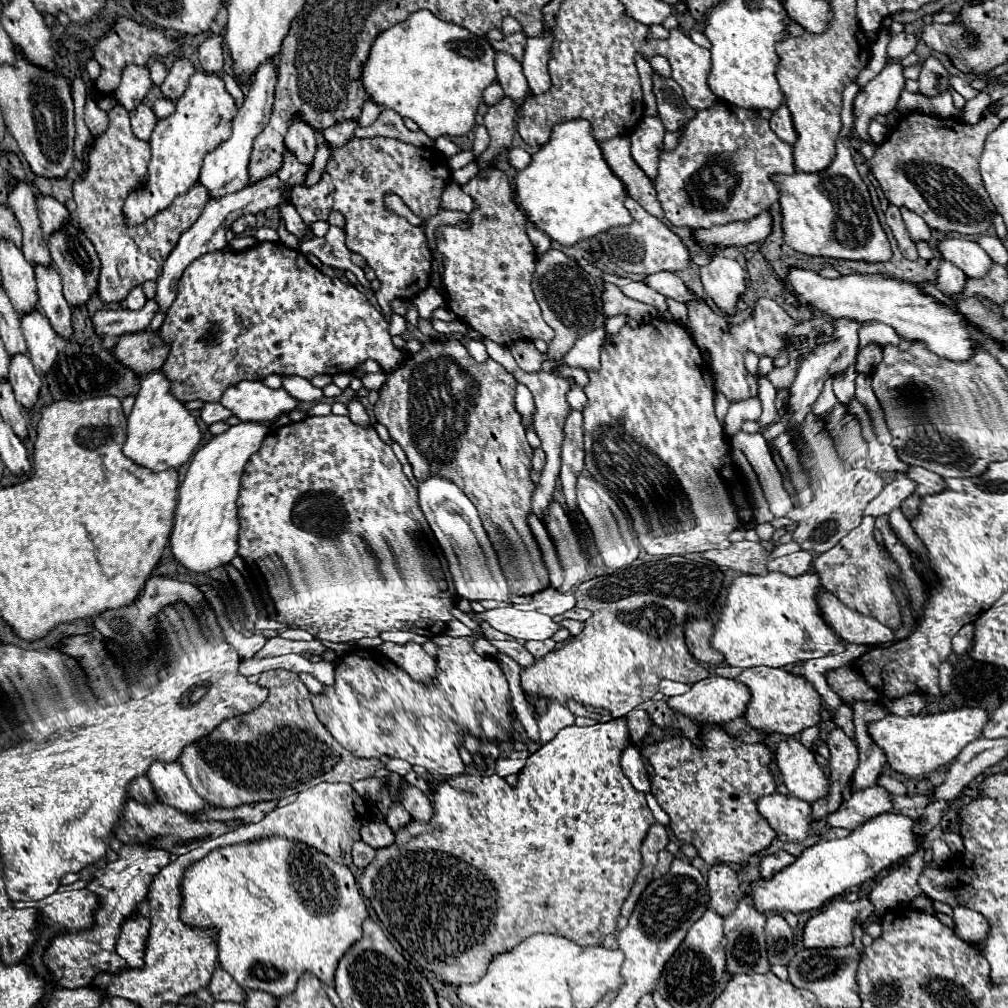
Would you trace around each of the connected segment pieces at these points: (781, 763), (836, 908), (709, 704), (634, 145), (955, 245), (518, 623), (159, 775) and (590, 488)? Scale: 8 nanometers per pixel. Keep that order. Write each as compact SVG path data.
M787 738L777 746L777 766L791 796L809 804L829 794L829 778L817 766L815 756L799 740Z
M866 897L857 902L831 900L827 908L809 918L803 944L807 948L849 946L853 942L853 926L867 920L872 913L873 906Z
M713 674L713 676L709 676L709 678L701 680L701 682L695 682L689 692L669 698L667 704L669 704L669 708L679 710L681 714L689 716L695 722L727 724L727 722L735 720L737 716L745 714L745 708L747 708L749 700L751 700L751 692L749 692L749 688L745 684L741 684L737 680L731 680L731 678L723 678L723 676Z
M643 118L637 128L631 134L631 156L639 164L639 168L655 180L657 176L657 162L659 162L659 148L663 142L665 128L661 124L661 118Z
M965 238L941 240L939 250L945 260L959 266L969 278L983 278L993 266L989 254L975 240L965 240Z
M515 606L487 610L483 614L473 614L479 620L487 620L493 628L517 638L517 640L547 640L557 630L559 624L553 622L551 616L541 612L523 612Z
M155 762L151 764L147 778L165 806L173 806L183 814L195 814L205 810L205 800L191 788L179 762Z
M581 474L577 480L577 502L579 510L583 512L585 520L589 522L593 530L595 544L599 548L599 554L609 568L627 568L633 564L633 560L639 556L639 544L633 542L633 534L627 522L625 512L619 508L619 504L609 496L609 492L597 484L589 474Z

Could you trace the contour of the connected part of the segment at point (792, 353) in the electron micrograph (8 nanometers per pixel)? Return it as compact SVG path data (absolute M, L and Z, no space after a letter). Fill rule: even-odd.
M795 346L788 347L789 364L785 368L775 368L771 374L767 374L767 378L773 382L775 388L789 388L795 380L795 370L797 370L797 358L799 356L805 356L805 352L809 350L803 350L803 352L797 352Z

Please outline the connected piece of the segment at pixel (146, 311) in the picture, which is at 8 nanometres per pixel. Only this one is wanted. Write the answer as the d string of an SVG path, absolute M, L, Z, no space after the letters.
M147 300L147 304L137 312L125 310L125 308L99 310L93 318L93 326L97 328L97 334L101 338L133 334L139 330L147 330L147 326L157 310L159 310L159 304L155 300Z

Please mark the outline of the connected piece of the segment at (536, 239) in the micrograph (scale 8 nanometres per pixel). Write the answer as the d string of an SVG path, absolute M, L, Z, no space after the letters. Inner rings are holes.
M527 220L527 236L531 238L531 242L533 242L533 246L535 246L537 254L541 254L541 252L547 252L547 250L549 250L551 238L549 238L545 232L537 230L537 228L535 228L535 224L533 224L533 222L529 222L529 220Z

